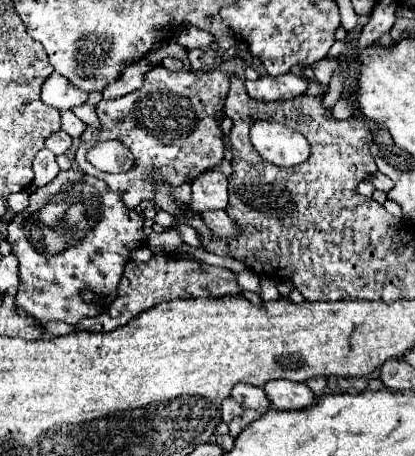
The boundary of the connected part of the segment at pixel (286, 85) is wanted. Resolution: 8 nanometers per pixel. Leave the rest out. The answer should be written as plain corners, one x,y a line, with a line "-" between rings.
286,73
280,77
264,75
258,81
246,81
246,91
252,99
258,99
258,101
292,99
292,97
304,95
312,81
314,79
304,79
294,73

